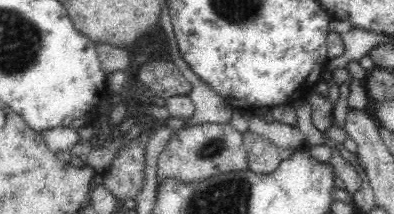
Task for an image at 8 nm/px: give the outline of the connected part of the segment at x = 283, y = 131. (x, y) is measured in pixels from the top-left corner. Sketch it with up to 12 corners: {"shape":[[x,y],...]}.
{"shape":[[241,110],[248,130],[274,141],[279,148],[295,150],[304,144],[296,125],[267,123]]}

